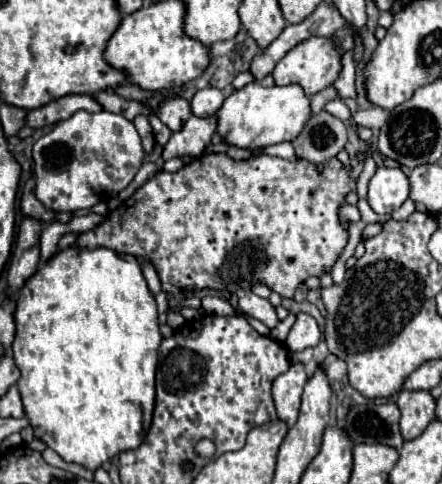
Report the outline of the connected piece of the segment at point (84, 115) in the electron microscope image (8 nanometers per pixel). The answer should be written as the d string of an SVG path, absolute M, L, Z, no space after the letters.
M77 112L33 144L35 196L55 212L75 212L91 208L129 186L143 164L143 146L139 134L127 118L113 112Z

